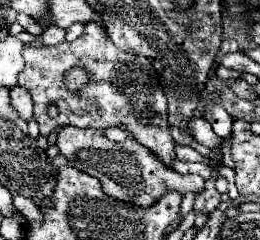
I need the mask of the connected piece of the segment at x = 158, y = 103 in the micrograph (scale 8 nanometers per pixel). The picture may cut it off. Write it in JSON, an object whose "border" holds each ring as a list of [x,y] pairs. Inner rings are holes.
{"border":[[[87,23],[83,35],[73,43],[59,43],[55,47],[29,45],[23,49],[25,69],[19,75],[19,87],[25,87],[35,105],[35,121],[39,123],[41,135],[49,135],[59,125],[75,125],[79,129],[99,129],[105,131],[109,127],[123,127],[131,139],[139,141],[147,147],[161,163],[173,167],[175,157],[175,141],[169,133],[167,123],[167,99],[161,91],[157,73],[153,71],[149,59],[129,55],[113,43],[109,43],[107,31],[99,23]],[[71,67],[85,67],[93,79],[91,83],[75,93],[69,93],[63,85],[63,73]],[[49,103],[61,107],[61,115],[57,119],[47,117],[45,109]]]}

